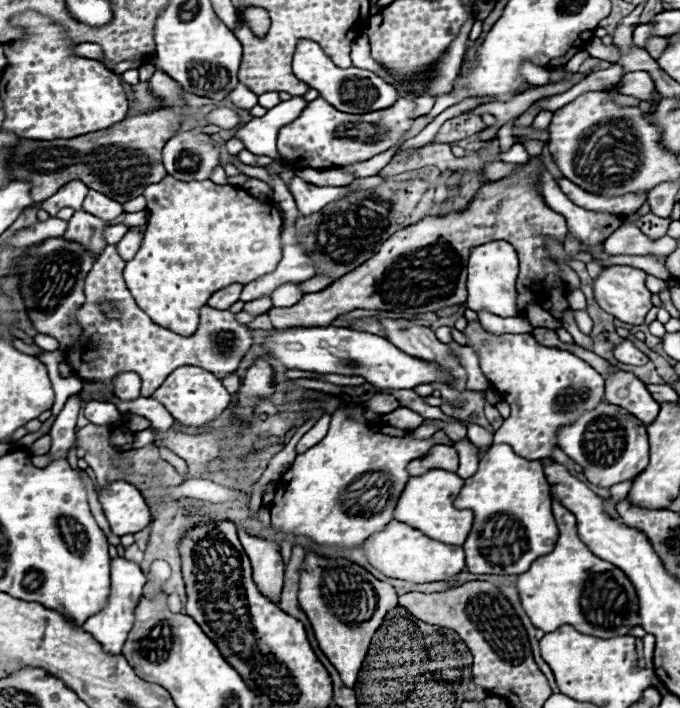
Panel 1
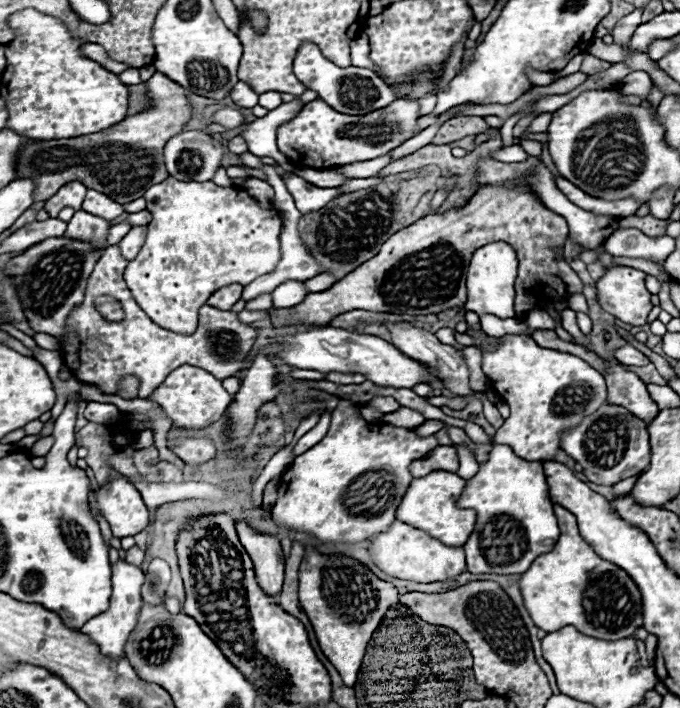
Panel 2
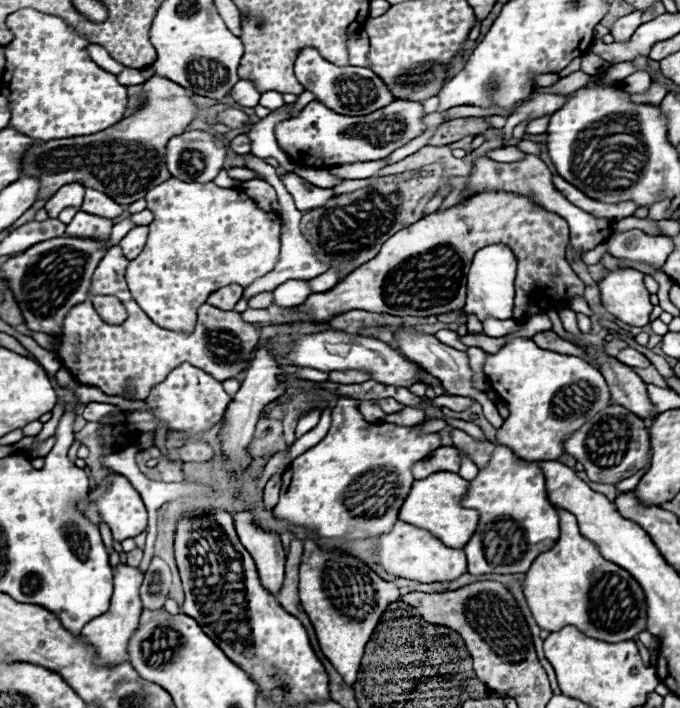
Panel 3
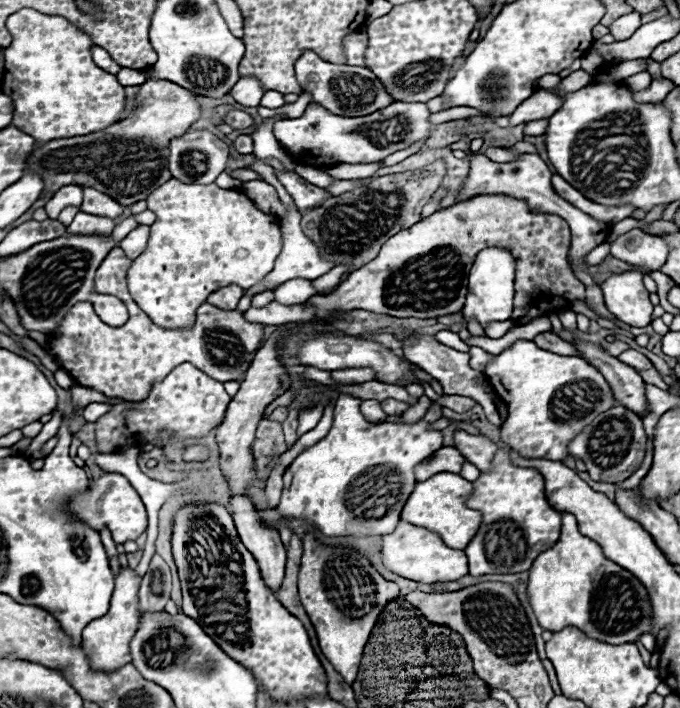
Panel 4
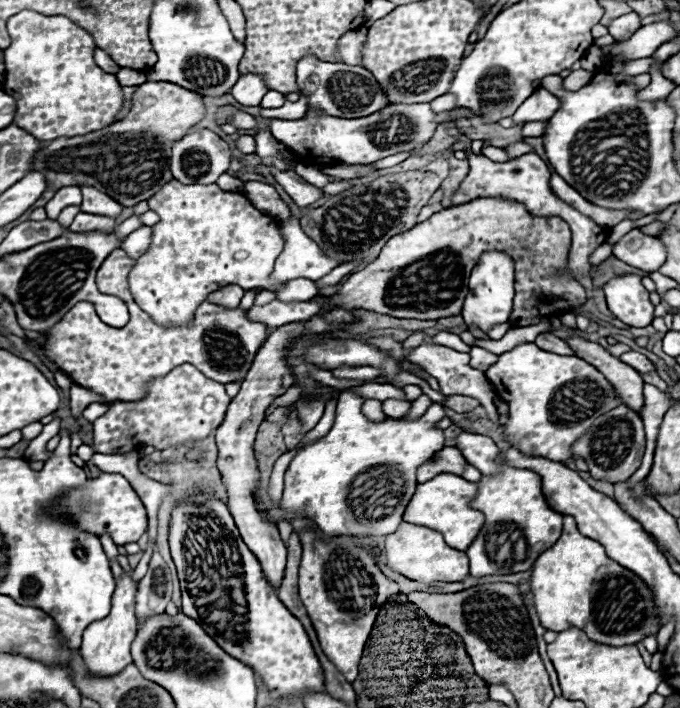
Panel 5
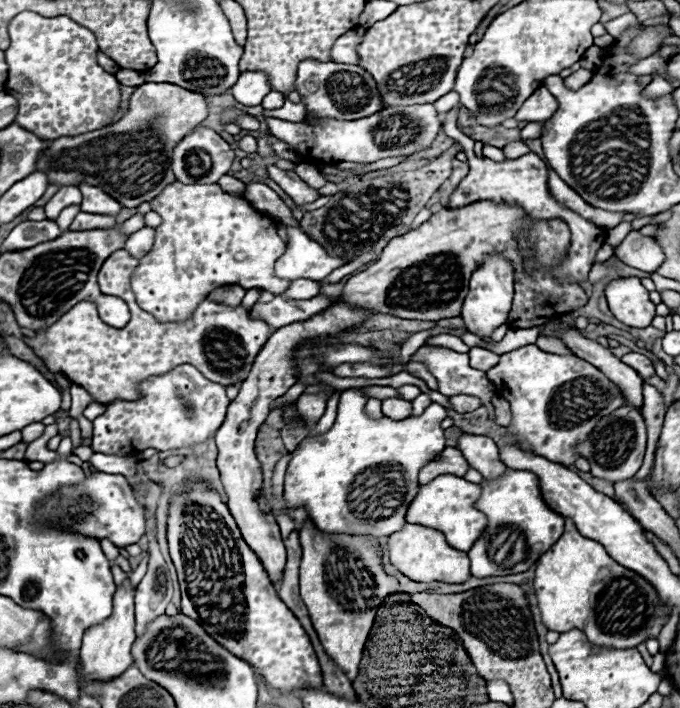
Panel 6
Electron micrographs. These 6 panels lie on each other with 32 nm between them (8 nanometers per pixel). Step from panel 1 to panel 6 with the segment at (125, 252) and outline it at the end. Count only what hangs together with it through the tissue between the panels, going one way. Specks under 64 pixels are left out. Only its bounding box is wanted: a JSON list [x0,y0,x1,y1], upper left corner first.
[124,226,154,258]

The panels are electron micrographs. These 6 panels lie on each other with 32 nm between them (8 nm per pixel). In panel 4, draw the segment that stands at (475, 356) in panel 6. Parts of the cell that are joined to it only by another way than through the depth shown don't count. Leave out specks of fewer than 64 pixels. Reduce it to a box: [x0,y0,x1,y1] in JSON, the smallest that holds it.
[470,346,492,382]

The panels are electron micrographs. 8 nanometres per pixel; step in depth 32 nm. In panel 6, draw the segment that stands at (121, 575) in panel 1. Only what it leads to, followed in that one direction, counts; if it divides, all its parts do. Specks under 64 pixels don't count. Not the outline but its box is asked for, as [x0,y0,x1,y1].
[80,578,136,680]

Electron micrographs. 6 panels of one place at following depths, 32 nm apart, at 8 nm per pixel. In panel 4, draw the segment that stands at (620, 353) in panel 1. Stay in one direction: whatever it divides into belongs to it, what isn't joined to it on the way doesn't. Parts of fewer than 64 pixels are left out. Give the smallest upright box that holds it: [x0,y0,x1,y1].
[618,348,652,370]

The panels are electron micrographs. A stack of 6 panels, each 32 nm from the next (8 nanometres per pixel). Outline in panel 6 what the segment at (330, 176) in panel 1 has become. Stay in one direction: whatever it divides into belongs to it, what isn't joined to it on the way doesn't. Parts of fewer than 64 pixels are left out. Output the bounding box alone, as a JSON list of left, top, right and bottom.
[294,163,328,188]

